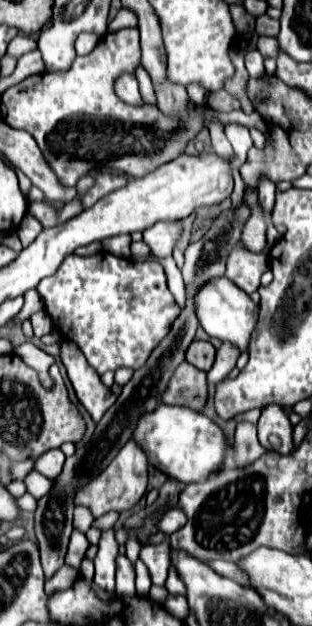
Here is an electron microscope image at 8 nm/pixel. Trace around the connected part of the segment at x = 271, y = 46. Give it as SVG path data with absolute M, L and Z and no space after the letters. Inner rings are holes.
M260 36L260 38L258 38L258 50L260 50L264 56L276 58L276 54L278 54L278 42L276 42L276 38Z

